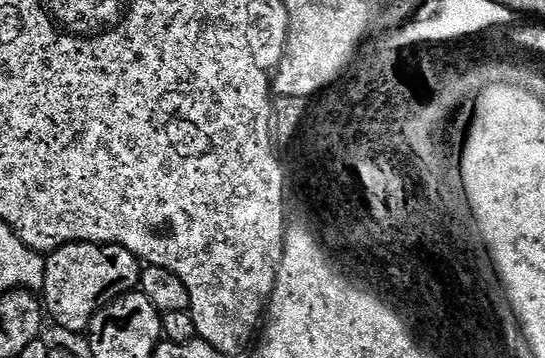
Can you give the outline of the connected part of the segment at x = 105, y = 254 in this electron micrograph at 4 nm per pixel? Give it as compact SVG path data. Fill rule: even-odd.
M64 244L45 256L44 311L59 327L84 333L100 308L138 287L142 267L142 261L118 244Z

